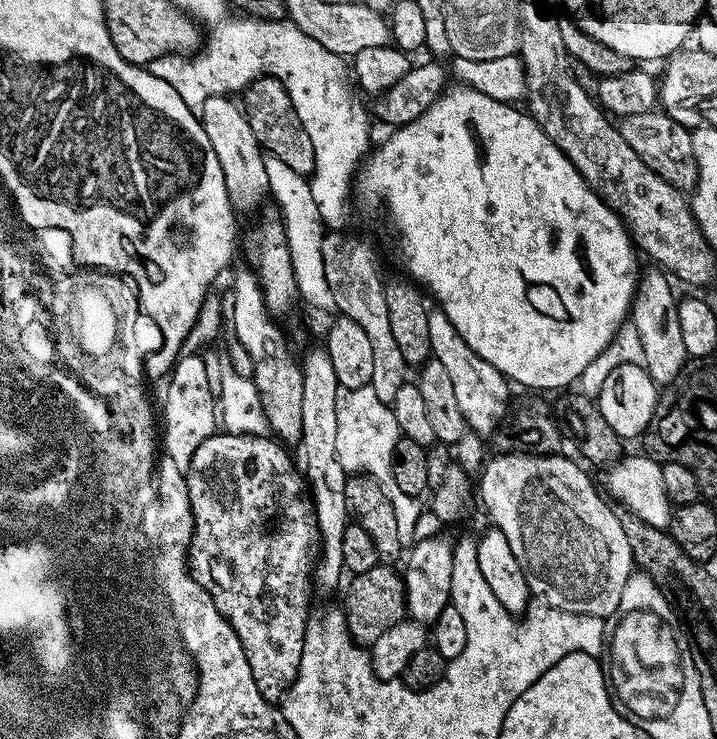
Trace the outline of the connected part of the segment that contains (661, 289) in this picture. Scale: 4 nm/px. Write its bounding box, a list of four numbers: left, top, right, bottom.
[630,266,690,386]

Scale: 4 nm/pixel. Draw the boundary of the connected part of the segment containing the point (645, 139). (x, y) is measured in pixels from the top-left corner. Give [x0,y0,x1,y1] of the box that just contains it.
[618,110,698,190]

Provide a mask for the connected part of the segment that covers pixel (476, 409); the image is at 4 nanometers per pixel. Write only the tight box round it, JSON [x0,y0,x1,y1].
[428,311,510,437]

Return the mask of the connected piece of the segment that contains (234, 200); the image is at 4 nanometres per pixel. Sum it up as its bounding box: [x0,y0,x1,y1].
[198,96,269,212]

